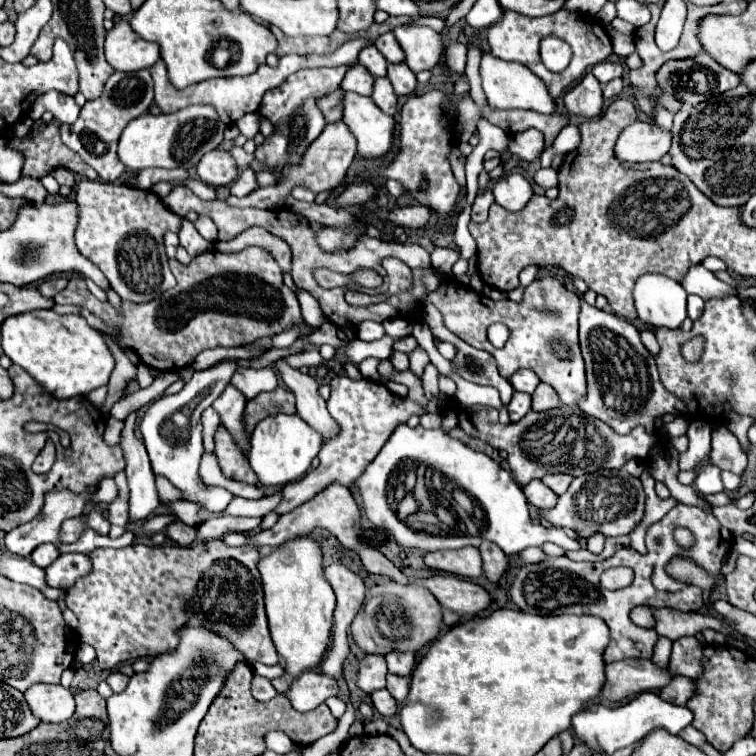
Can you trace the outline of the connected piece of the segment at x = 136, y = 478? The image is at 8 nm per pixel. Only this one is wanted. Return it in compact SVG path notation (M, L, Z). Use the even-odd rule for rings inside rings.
M136 411L126 417L126 427L120 441L120 447L124 447L124 455L126 455L124 471L130 489L130 497L128 497L130 523L150 519L160 505L150 459L144 443L134 437L134 423L136 423Z

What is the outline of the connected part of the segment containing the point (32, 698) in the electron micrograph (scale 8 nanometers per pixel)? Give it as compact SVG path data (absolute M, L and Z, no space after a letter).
M32 685L24 691L26 703L42 723L62 723L74 713L72 691L62 685Z

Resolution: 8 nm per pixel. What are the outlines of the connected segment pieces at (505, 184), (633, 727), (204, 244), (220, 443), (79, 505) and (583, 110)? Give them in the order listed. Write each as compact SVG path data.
M512 173L512 175L502 177L494 185L492 193L494 193L498 205L502 205L508 211L520 211L530 201L530 197L534 195L528 179L520 173Z
M644 691L620 707L600 705L592 711L582 711L572 717L572 727L576 737L596 753L606 753L606 755L612 755L616 749L628 747L644 739L654 729L666 729L668 733L678 735L690 723L692 723L692 711L688 707L664 705L664 699L656 699L656 693L652 691Z
M184 219L184 227L180 229L178 237L180 237L180 245L190 253L190 257L198 257L198 255L202 255L202 253L214 249L214 243L206 241L206 239L194 229L194 225L192 225L190 221L186 221L186 219Z
M220 425L214 433L214 443L216 443L216 457L220 461L222 473L228 479L244 481L250 485L256 485L256 475L252 475L252 469L248 465L248 457L242 453L234 437L228 433L224 425Z
M48 491L46 493L46 501L42 511L36 515L36 519L32 519L30 523L24 523L12 531L6 533L6 549L12 555L20 555L20 557L28 557L38 545L42 543L56 543L60 547L60 553L88 553L92 549L96 549L98 545L60 545L58 543L58 531L60 531L60 523L68 517L78 517L86 505L90 497L86 493L72 493L72 491Z
M588 71L566 95L564 103L570 115L578 115L584 119L598 117L604 107L602 99L602 85L594 79L594 75Z

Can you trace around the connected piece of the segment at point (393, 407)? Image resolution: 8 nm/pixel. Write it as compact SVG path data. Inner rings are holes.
M336 375L336 379L330 381L330 389L332 389L332 393L330 393L330 399L328 399L328 411L330 411L332 419L338 423L340 431L338 431L338 435L330 437L322 445L322 449L318 453L320 465L314 471L310 471L302 479L282 487L282 501L274 509L274 513L278 513L278 515L284 515L284 513L292 511L294 507L302 505L304 501L312 499L316 493L320 493L332 481L338 481L346 487L352 485L356 481L356 477L362 475L364 467L380 453L380 449L384 447L384 443L388 441L388 437L392 435L392 431L398 425L406 423L412 415L440 413L450 401L450 397L438 395L426 407L422 407L420 403L414 403L408 397L394 395L392 391L388 391L378 381L350 379L348 375L340 375L340 377Z

